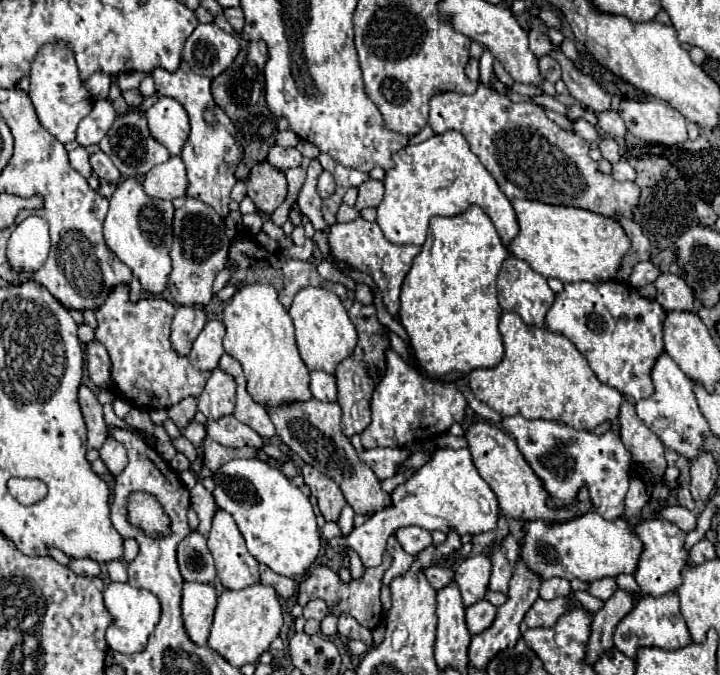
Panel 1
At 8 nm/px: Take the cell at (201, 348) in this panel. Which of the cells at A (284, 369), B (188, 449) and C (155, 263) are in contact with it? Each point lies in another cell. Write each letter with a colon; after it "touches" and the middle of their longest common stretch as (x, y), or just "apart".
A: touches (224, 334)
B: apart
C: apart

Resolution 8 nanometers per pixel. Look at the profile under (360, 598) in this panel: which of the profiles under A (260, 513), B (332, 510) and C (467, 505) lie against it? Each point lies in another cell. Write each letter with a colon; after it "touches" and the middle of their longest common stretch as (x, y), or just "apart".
A: touches (308, 570)
B: apart
C: touches (378, 564)

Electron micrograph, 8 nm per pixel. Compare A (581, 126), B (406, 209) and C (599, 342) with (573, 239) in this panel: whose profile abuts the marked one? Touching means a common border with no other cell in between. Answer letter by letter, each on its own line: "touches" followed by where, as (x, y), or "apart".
A: apart
B: touches (517, 222)
C: touches (619, 263)

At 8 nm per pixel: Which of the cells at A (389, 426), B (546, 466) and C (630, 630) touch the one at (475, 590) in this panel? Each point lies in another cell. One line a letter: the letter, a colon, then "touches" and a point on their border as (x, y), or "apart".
A: apart
B: apart
C: apart

